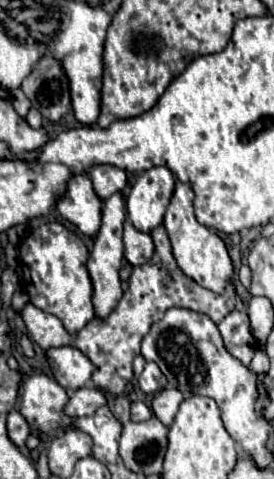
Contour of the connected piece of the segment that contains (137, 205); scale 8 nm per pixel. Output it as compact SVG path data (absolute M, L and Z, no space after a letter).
M154 166L138 176L126 198L126 212L136 230L152 232L162 224L174 184L174 174L164 166Z

